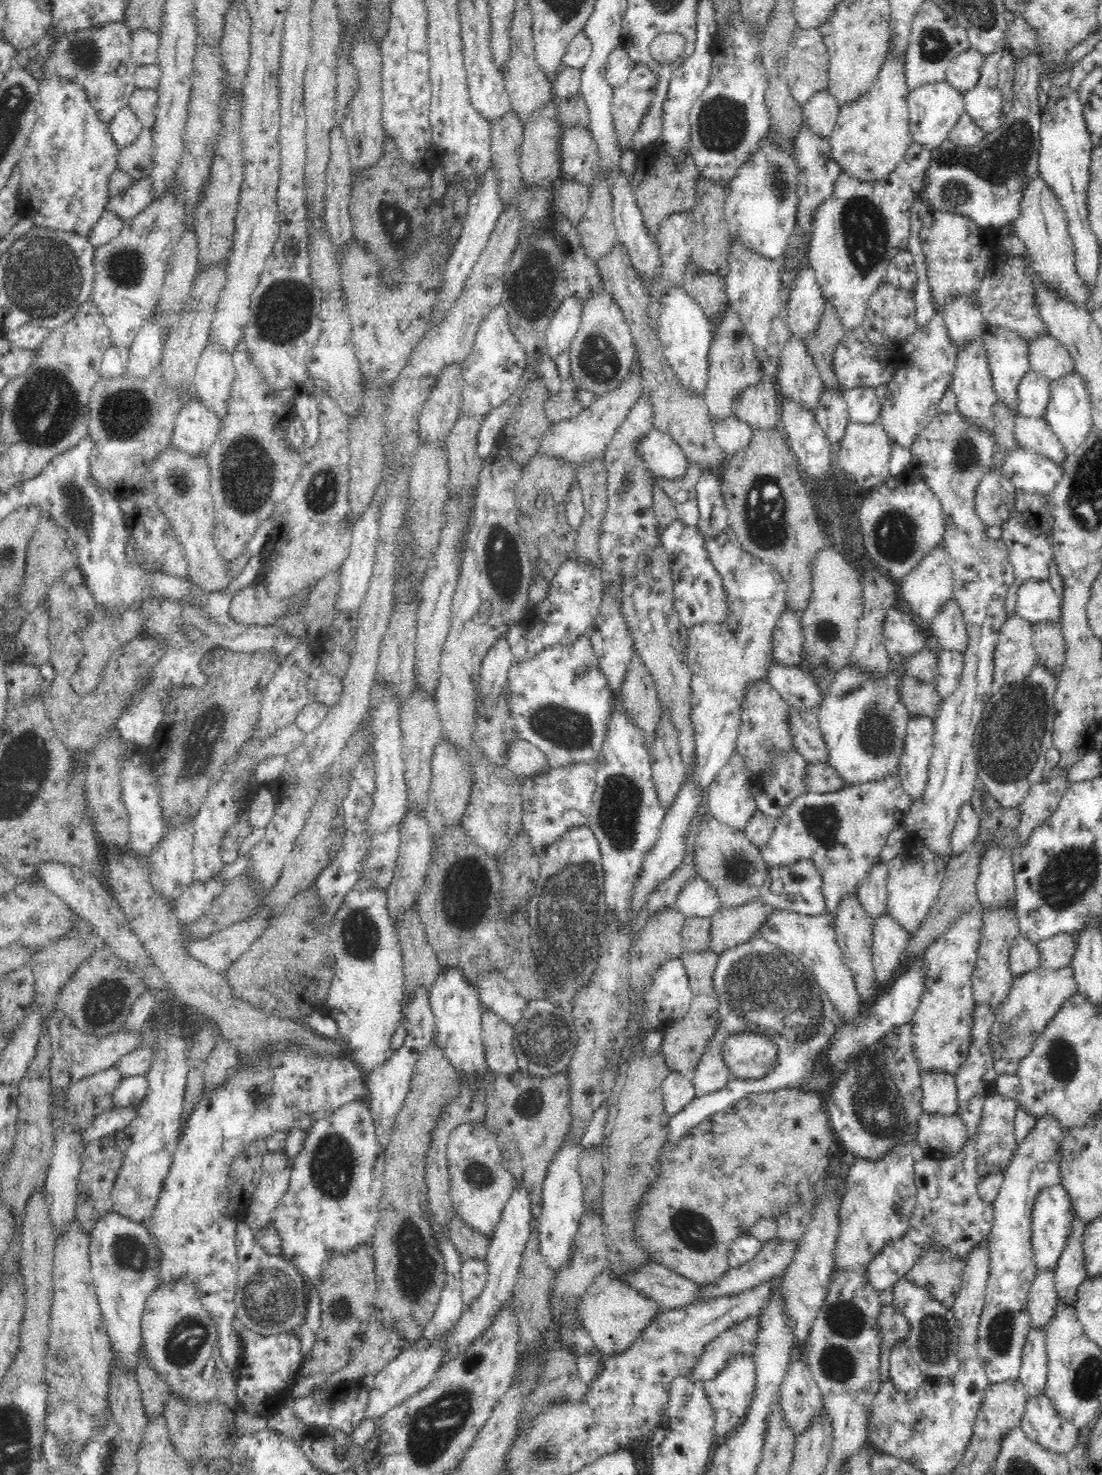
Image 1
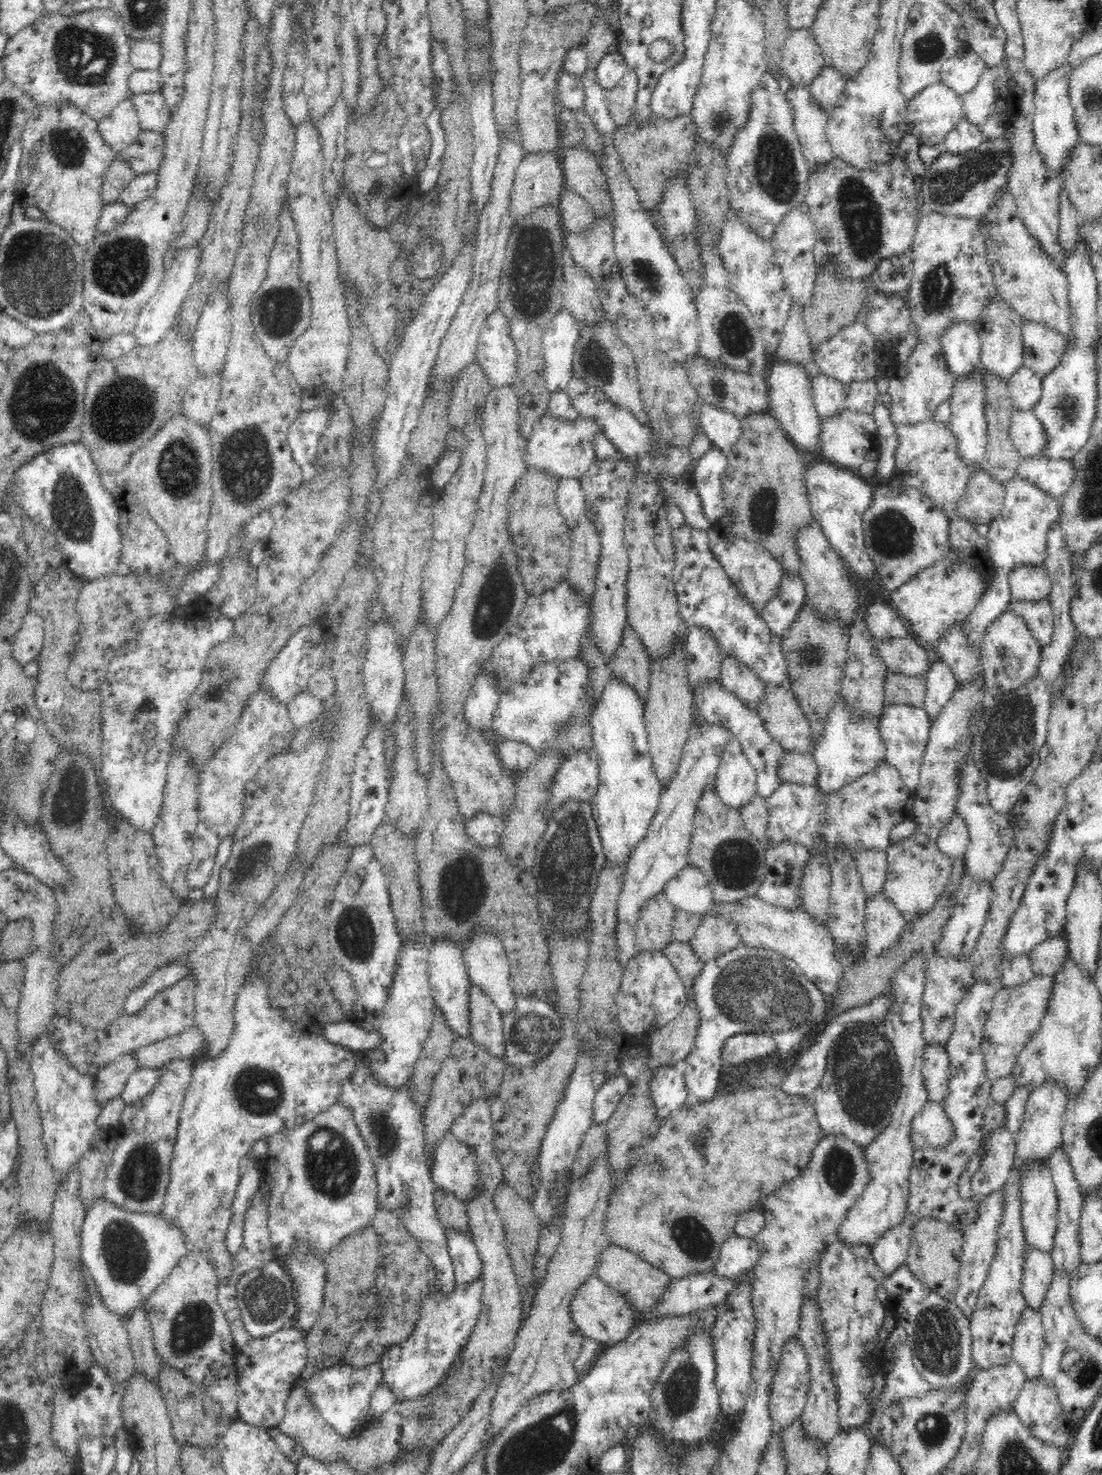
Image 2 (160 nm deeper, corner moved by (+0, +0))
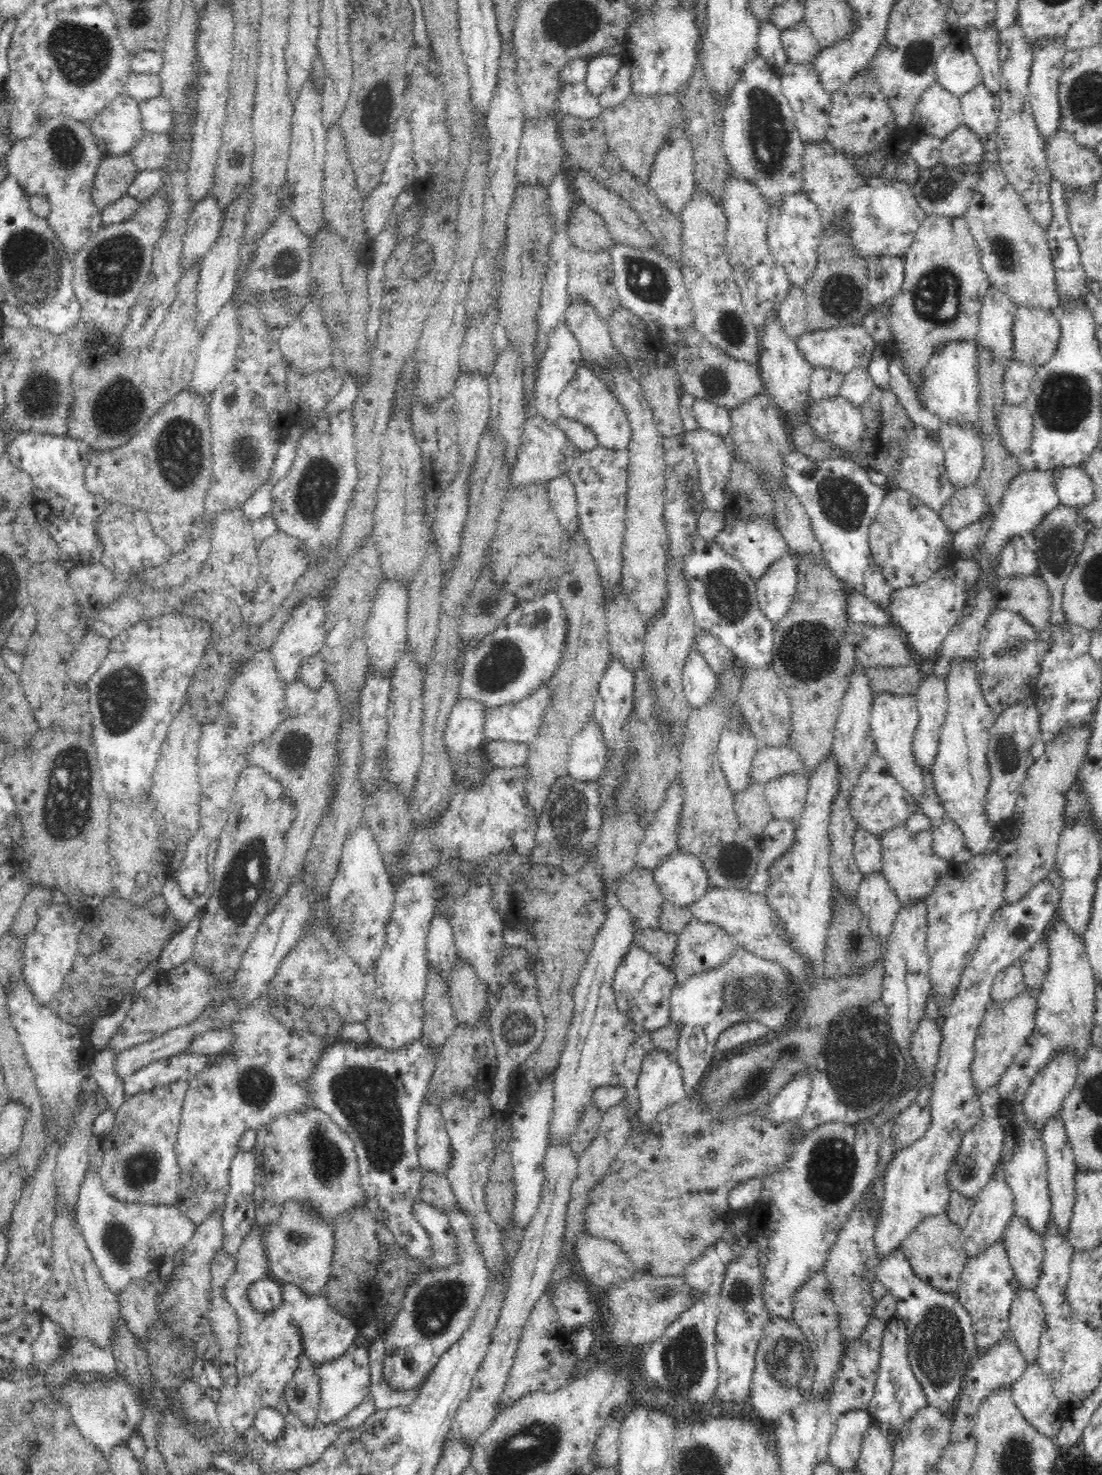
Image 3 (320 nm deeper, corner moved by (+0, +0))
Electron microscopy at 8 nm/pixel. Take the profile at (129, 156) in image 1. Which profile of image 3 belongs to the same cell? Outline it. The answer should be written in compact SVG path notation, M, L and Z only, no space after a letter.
M144 133L140 143L129 153L140 171L164 169L172 152L172 141L166 134Z

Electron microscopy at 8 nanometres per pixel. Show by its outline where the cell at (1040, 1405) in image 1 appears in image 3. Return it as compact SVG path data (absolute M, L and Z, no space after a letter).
M1037 1362L1028 1364L1010 1387L1014 1404L1028 1423L1040 1434L1055 1440L1063 1421L1058 1417L1059 1402L1048 1374Z

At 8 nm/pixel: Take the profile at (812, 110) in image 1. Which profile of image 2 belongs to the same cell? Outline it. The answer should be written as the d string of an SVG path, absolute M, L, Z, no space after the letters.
M825 66L824 70L814 78L811 84L814 101L822 107L828 117L837 105L840 95L843 94L846 83L847 78L834 66Z

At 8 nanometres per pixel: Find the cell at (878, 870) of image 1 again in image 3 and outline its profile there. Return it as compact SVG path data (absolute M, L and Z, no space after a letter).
M857 827L853 834L853 853L856 864L863 875L878 873L881 870L881 842L876 835Z

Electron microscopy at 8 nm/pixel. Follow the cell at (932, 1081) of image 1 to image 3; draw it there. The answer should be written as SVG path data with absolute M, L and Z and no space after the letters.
M926 1015L919 1020L917 1027L912 1032L910 1053L914 1057L917 1068L920 1068L923 1086L930 1090L939 1059L942 1034L936 1023Z

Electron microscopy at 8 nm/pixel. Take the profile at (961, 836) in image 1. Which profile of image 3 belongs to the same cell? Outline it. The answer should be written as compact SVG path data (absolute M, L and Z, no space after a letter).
M947 818L940 826L928 830L933 838L933 849L936 856L944 860L952 859L966 849L966 841L960 827L951 819Z

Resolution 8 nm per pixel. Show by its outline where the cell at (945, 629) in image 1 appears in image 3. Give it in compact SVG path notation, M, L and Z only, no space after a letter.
M962 660L956 662L950 668L950 674L946 679L947 683L947 709L939 738L939 750L932 767L932 777L937 796L940 797L947 818L953 820L963 832L966 848L971 855L982 854L986 851L996 851L999 848L1000 835L996 826L991 826L985 813L985 802L988 787L991 780L991 773L988 765L988 738L990 728L996 720L996 716L984 698L981 684L979 683L979 672L976 670L975 661Z

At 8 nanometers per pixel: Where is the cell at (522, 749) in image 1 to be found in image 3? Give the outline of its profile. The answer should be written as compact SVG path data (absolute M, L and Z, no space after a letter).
M507 740L486 741L481 749L491 762L493 768L500 766L522 766L529 757L529 745L524 742L508 742Z

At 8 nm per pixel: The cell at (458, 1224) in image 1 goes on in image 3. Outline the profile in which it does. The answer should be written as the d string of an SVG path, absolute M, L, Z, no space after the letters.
M422 1169L421 1176L423 1181L419 1194L423 1201L446 1214L448 1209L458 1207L457 1198L446 1175L430 1171L430 1169Z

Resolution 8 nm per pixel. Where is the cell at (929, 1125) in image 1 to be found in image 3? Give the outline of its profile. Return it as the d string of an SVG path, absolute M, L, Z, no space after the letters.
M922 1086L916 1100L896 1116L892 1136L896 1148L907 1147L924 1136L932 1120L931 1091Z

